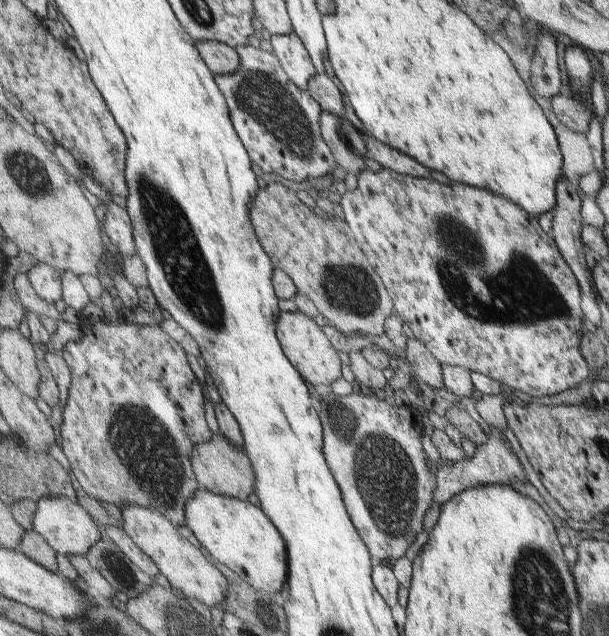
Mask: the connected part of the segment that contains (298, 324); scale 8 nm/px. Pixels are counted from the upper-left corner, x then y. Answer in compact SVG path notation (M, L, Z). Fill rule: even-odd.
M300 310L281 312L280 342L284 346L284 352L288 352L288 358L292 360L292 364L300 368L300 374L313 386L316 384L330 386L342 376L342 360L338 350L326 336L323 327L318 326L314 319L304 312Z

